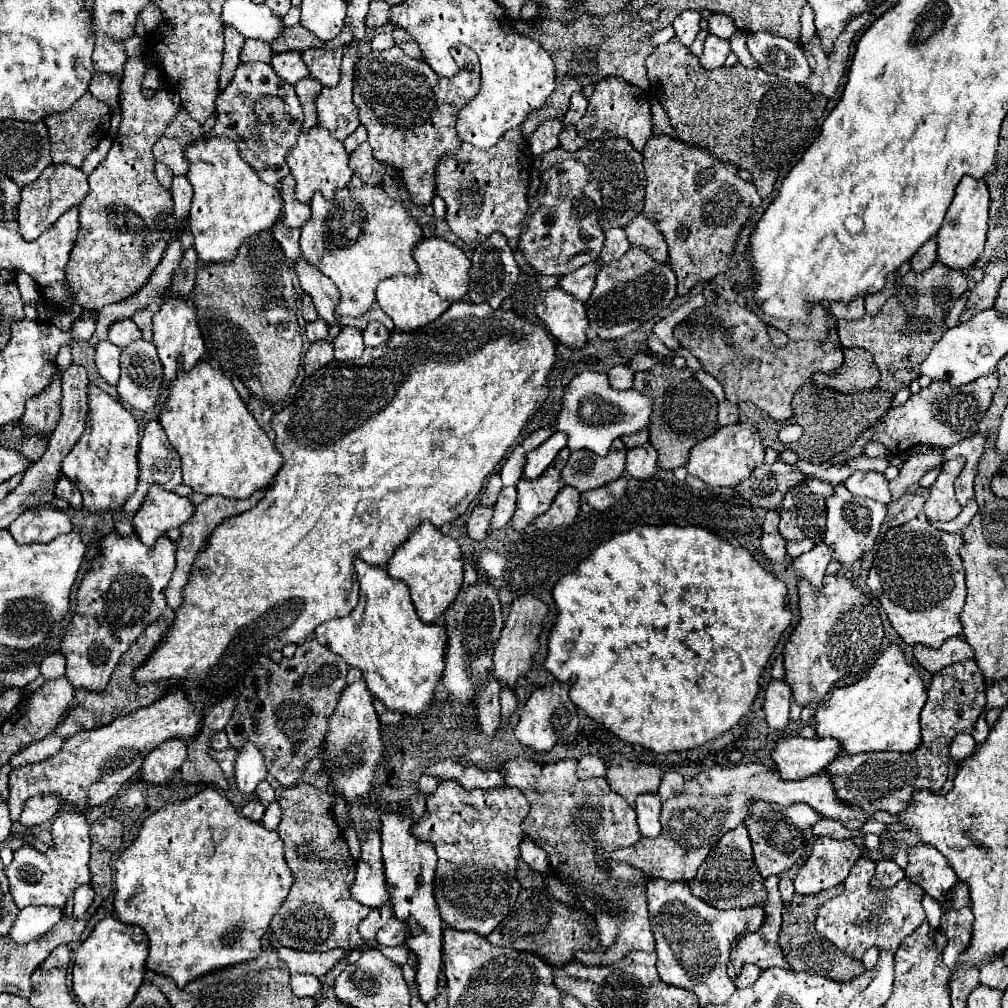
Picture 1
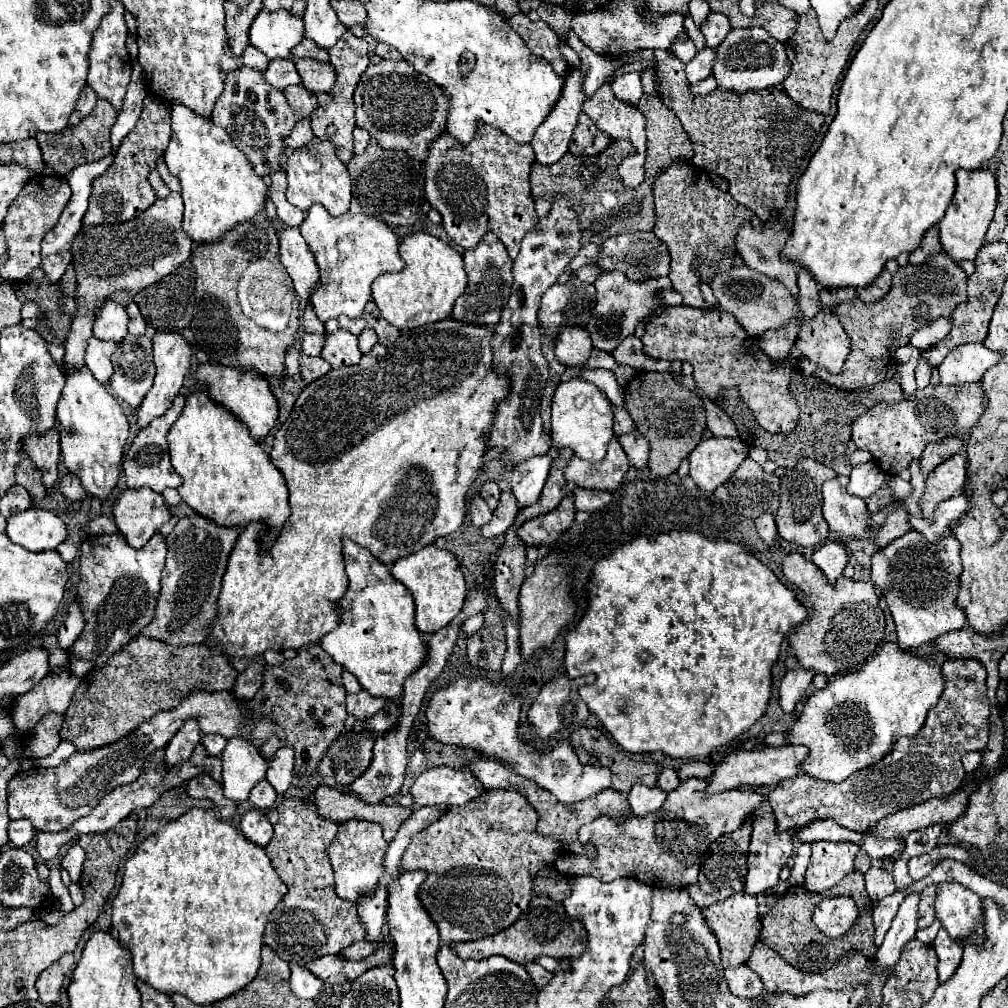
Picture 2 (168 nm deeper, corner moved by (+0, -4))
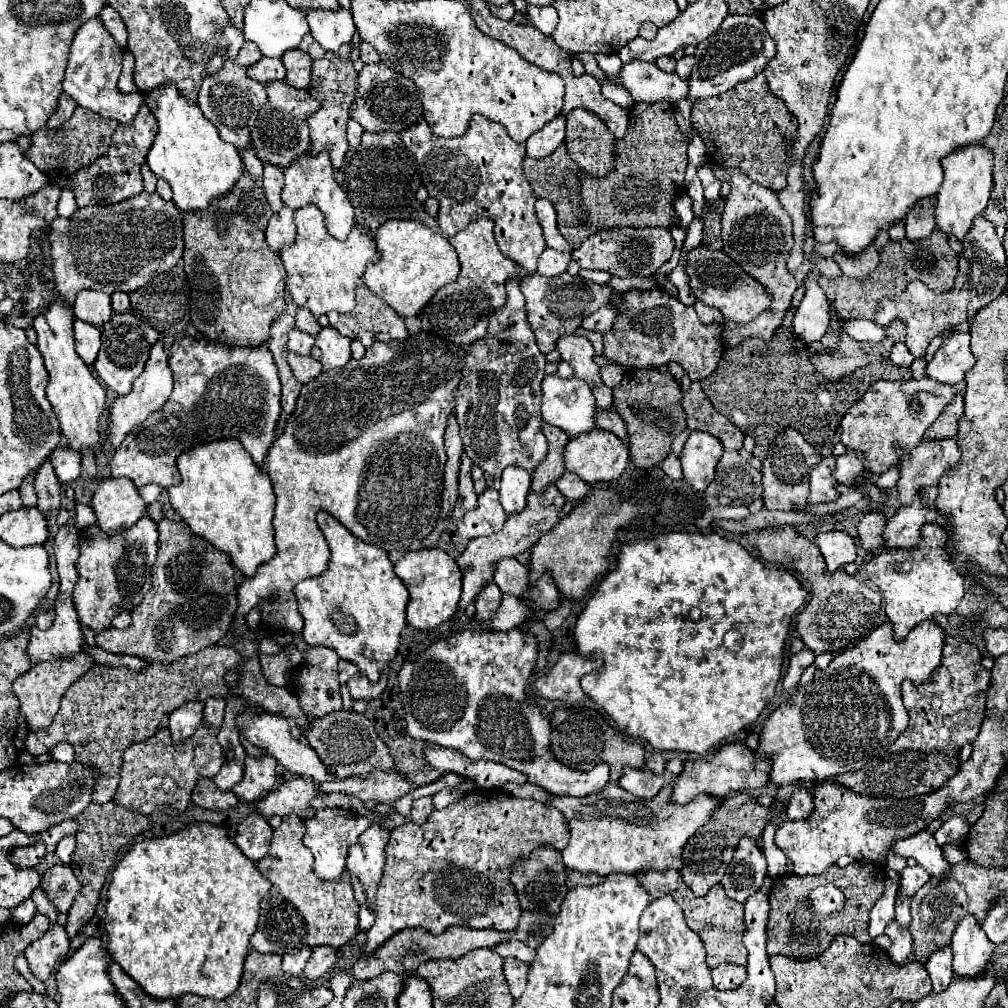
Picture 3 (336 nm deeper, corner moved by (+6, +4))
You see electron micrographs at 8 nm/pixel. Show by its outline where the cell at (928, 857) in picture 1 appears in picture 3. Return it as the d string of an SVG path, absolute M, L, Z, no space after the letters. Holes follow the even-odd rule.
M966 914L952 936L952 952L954 952L954 972L960 976L976 976L984 970L986 962L994 952L994 944L986 940L978 920Z

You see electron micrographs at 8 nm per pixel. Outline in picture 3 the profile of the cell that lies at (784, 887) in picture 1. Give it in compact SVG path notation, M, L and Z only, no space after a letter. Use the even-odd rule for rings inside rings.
M780 818L772 820L772 822L766 826L764 834L762 834L764 856L766 856L766 860L768 860L768 874L770 874L770 876L780 876L780 874L786 872L786 870L784 870L784 866L786 866L786 854L784 854L784 852L776 846L776 842L774 842L774 834L776 834L778 822L782 822L782 820L780 820Z

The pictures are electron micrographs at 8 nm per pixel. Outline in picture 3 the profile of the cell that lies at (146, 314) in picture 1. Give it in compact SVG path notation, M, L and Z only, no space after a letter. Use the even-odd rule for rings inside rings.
M116 292L116 294L112 294L112 310L114 310L116 314L126 312L128 308L130 308L130 296L128 296L126 292Z

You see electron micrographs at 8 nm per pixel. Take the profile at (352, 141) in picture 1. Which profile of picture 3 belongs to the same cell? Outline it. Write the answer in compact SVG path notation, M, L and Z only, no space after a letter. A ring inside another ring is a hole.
M348 120L348 142L350 142L350 146L358 146L360 144L360 136L362 136L362 128L360 128L360 124L356 122L356 120Z

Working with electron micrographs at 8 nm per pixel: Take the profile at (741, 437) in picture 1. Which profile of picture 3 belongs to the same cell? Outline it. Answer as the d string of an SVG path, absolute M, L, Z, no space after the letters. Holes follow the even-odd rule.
M692 432L688 436L684 450L680 454L680 462L684 478L694 490L704 492L706 486L714 480L714 468L722 452L722 442L708 432Z

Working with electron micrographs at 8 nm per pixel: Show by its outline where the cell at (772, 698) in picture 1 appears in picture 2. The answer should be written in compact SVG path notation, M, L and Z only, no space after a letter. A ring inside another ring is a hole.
M796 668L790 670L782 682L780 682L780 706L784 712L792 712L796 702L804 696L806 688L810 686L812 678L814 678L814 670L808 668Z

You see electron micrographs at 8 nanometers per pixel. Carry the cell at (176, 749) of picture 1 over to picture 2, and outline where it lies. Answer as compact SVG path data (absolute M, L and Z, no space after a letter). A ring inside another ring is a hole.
M186 720L184 726L172 736L172 740L166 746L166 764L168 766L176 766L182 764L190 758L192 750L200 744L202 740L202 732L196 720Z

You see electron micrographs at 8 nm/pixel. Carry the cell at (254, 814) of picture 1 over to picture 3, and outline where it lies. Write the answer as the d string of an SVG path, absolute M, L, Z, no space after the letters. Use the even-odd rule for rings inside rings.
M258 812L246 816L238 824L236 846L242 848L242 852L246 852L250 860L260 860L268 852L270 838L272 838L272 826L264 816L258 816Z

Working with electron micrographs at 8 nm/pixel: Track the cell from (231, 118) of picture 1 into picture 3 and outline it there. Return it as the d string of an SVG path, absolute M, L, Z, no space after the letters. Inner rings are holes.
M230 60L224 62L224 66L216 74L206 76L206 80L198 90L198 106L204 112L204 116L218 128L220 138L236 146L240 152L252 146L250 130L256 126L258 112L264 104L266 104L266 86L246 76L246 68Z

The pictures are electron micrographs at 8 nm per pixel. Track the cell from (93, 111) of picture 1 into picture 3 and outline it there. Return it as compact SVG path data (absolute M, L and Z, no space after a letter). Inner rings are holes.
M76 108L72 118L62 124L62 128L50 130L42 128L32 134L32 146L26 152L26 158L32 160L42 172L52 172L58 178L70 178L80 168L92 164L96 158L100 158L108 146L114 130L118 128L116 120L106 120L102 116L96 116L96 112L90 112L88 108Z

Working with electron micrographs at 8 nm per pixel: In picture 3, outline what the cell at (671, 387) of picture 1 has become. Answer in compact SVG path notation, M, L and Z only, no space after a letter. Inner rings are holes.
M656 368L628 370L614 388L614 408L624 418L630 436L630 456L638 468L652 468L668 454L672 440L686 430L686 414L680 404L682 388L672 374Z

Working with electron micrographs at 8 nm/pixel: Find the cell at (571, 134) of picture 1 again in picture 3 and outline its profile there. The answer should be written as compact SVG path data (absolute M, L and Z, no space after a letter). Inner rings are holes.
M584 108L572 110L566 126L568 156L592 176L604 176L614 162L614 134Z

